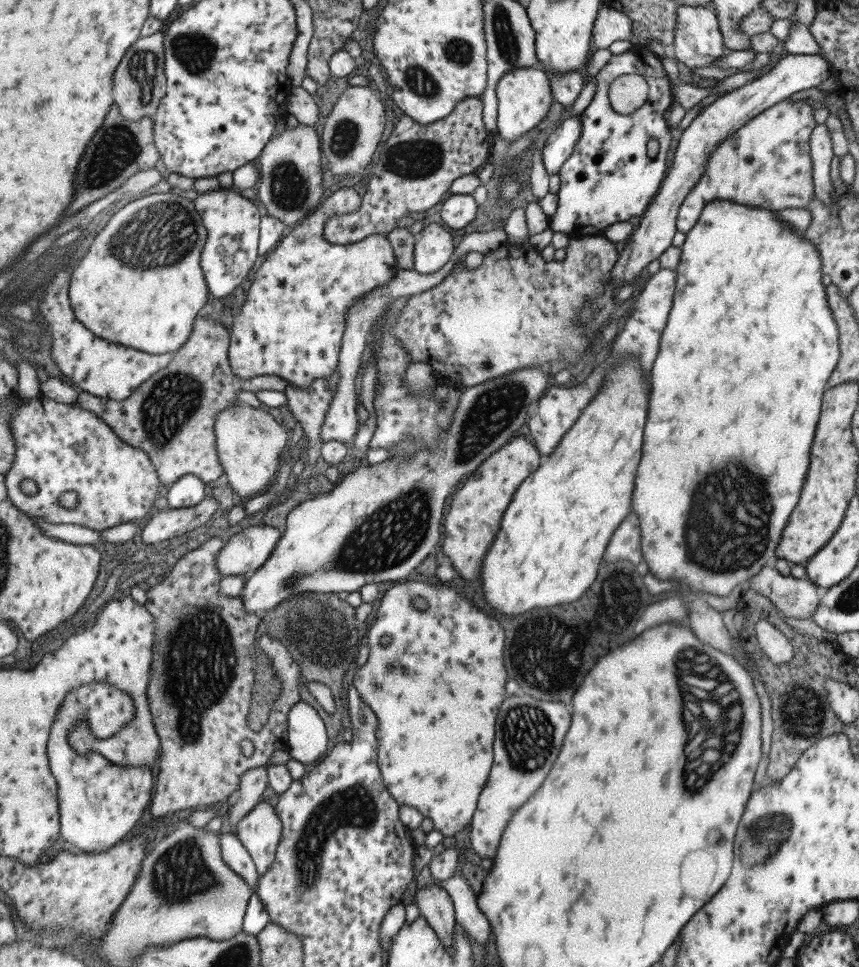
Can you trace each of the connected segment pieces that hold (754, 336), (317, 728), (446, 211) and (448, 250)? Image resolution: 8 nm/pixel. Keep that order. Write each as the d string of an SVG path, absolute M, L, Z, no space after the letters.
M714 200L709 203L702 213L700 218L694 224L694 227L686 233L686 242L681 247L682 255L680 255L680 263L675 268L676 272L676 288L674 291L673 304L669 313L666 326L660 339L660 348L658 356L654 361L651 382L650 382L650 406L648 406L648 420L644 424L644 445L642 449L642 456L640 456L640 464L636 470L636 480L634 480L634 492L632 492L632 508L638 515L640 521L640 543L642 543L642 558L648 564L650 573L658 577L658 579L668 579L680 583L678 590L690 589L692 591L700 592L702 594L715 594L718 596L726 596L732 592L732 589L740 582L744 582L752 578L763 566L768 564L774 565L776 558L776 548L780 539L782 538L782 531L794 507L798 504L798 496L802 492L806 475L808 474L808 467L810 466L810 451L815 438L816 427L821 414L822 398L825 390L827 389L827 382L830 380L830 375L834 372L834 368L838 364L840 358L840 337L838 337L838 325L834 321L834 315L829 306L829 301L826 296L825 286L822 284L822 259L820 253L810 240L807 240L802 232L796 232L794 228L790 228L784 220L778 219L776 212L767 210L766 208L755 208L754 206L745 206L744 204L737 204L730 200Z
M300 700L289 708L287 730L288 751L292 759L306 765L326 753L328 732L311 705Z
M454 194L442 204L440 216L448 227L458 233L464 233L470 229L471 222L476 218L479 209L480 206L471 195Z
M430 223L416 237L414 270L420 274L434 274L450 260L454 252L452 234L439 223Z

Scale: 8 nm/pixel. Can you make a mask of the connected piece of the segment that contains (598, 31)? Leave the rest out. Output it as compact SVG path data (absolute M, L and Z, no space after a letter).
M602 5L592 28L592 48L609 48L616 40L630 41L632 20L626 14Z

